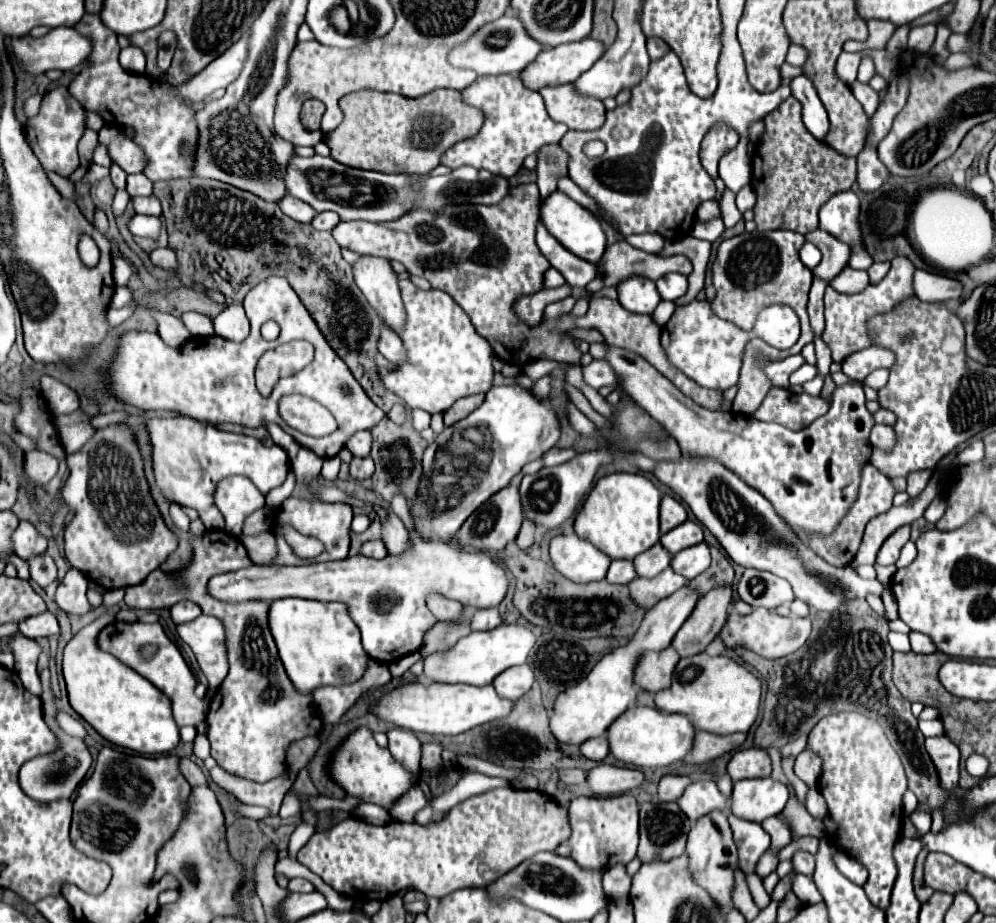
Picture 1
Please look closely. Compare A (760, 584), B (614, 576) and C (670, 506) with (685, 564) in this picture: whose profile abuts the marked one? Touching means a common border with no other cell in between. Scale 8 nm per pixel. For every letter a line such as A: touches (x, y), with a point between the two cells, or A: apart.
A: apart
B: apart
C: apart

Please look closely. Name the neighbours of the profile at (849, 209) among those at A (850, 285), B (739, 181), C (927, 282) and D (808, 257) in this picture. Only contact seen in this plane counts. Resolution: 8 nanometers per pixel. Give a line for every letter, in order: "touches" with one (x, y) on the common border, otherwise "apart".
A: touches (857, 268)
B: apart
C: apart
D: apart

